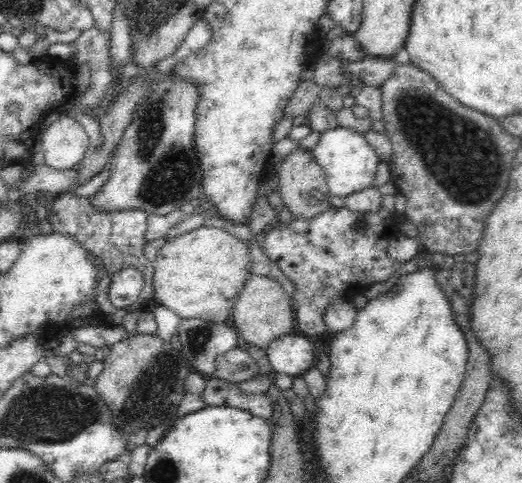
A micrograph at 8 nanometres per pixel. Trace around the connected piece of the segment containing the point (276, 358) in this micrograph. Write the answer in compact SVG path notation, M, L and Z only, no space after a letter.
M302 333L285 335L274 340L266 354L270 366L278 374L302 376L310 367L314 366L314 358L319 342Z

